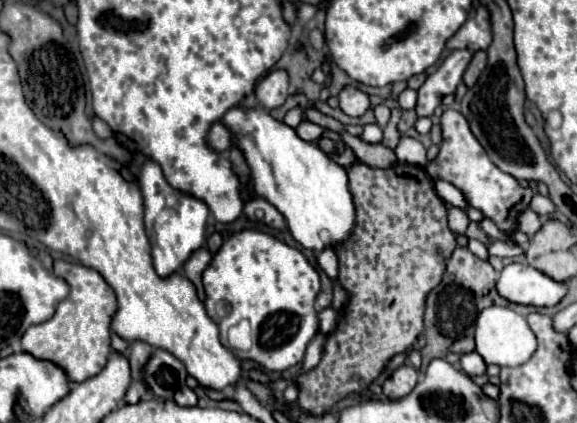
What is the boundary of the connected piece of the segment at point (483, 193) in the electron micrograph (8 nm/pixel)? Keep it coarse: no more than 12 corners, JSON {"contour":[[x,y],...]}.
{"contour":[[447,108],[431,178],[515,232],[533,192],[483,152],[465,116]]}

